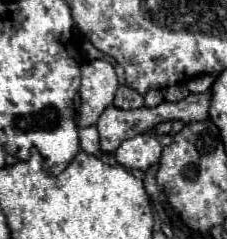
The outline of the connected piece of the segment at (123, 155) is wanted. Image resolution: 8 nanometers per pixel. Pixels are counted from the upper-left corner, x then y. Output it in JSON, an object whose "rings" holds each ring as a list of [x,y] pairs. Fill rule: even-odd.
{"rings":[[[138,134],[122,142],[114,154],[116,162],[130,170],[146,170],[158,162],[162,152],[160,142],[152,134]]]}

